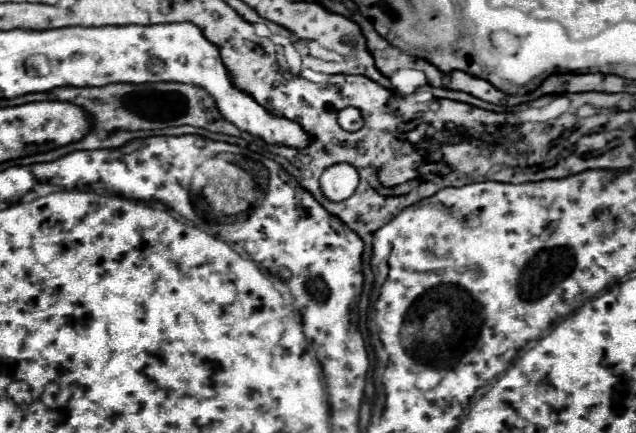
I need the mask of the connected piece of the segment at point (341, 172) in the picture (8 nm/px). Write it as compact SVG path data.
M333 164L321 174L321 190L333 202L349 198L359 184L359 174L355 166Z

